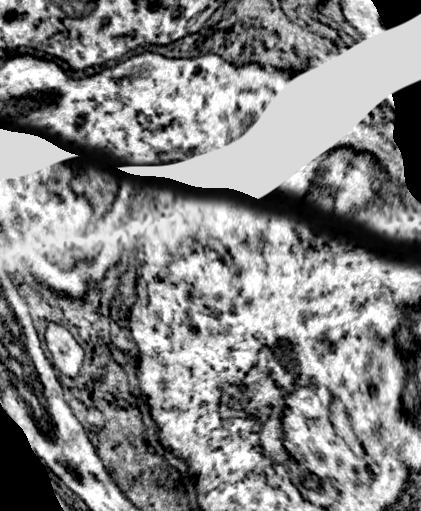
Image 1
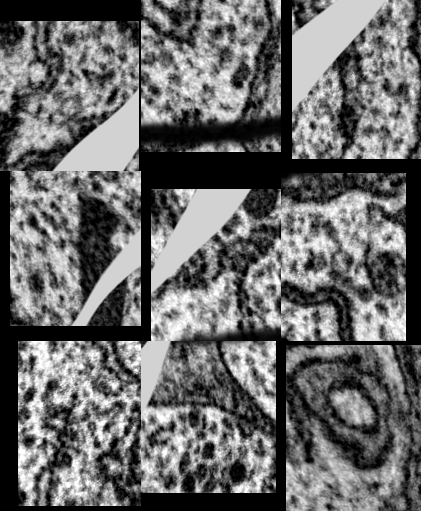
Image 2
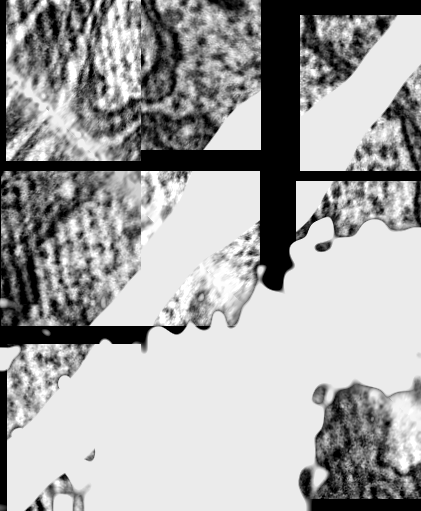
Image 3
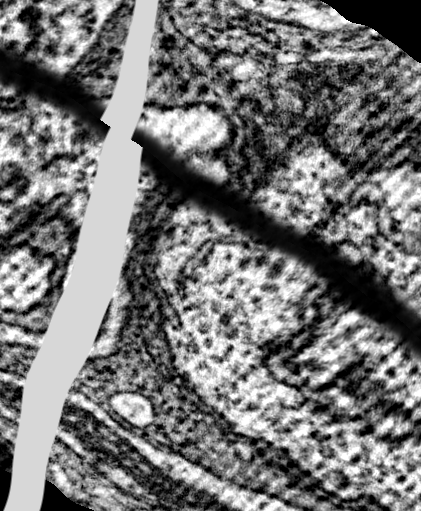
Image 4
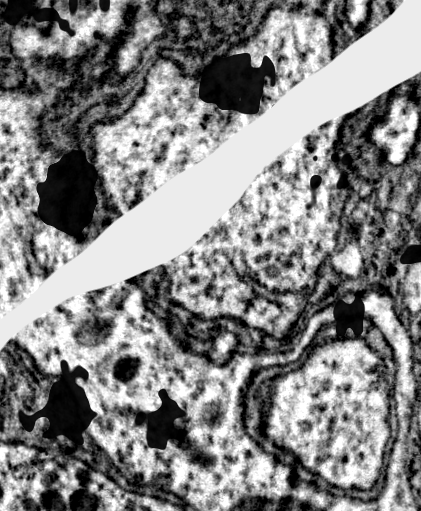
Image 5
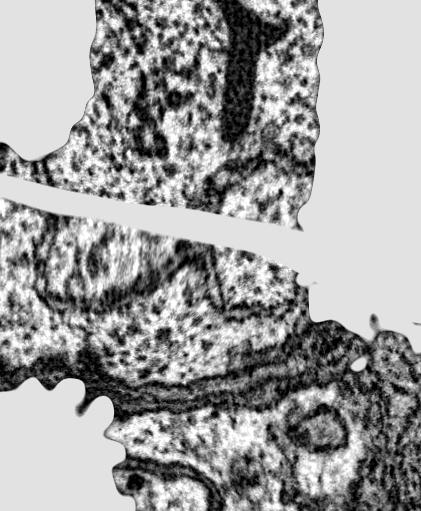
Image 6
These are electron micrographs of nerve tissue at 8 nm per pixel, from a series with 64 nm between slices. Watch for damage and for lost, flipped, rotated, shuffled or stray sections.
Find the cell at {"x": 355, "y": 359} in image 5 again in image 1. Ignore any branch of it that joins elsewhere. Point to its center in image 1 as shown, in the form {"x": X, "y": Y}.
{"x": 33, "y": 204}

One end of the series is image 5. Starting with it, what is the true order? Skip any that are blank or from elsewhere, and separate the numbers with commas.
5, 3, 1, 4, 2, 6

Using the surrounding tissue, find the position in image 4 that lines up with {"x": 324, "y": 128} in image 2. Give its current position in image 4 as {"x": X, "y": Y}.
{"x": 340, "y": 380}

